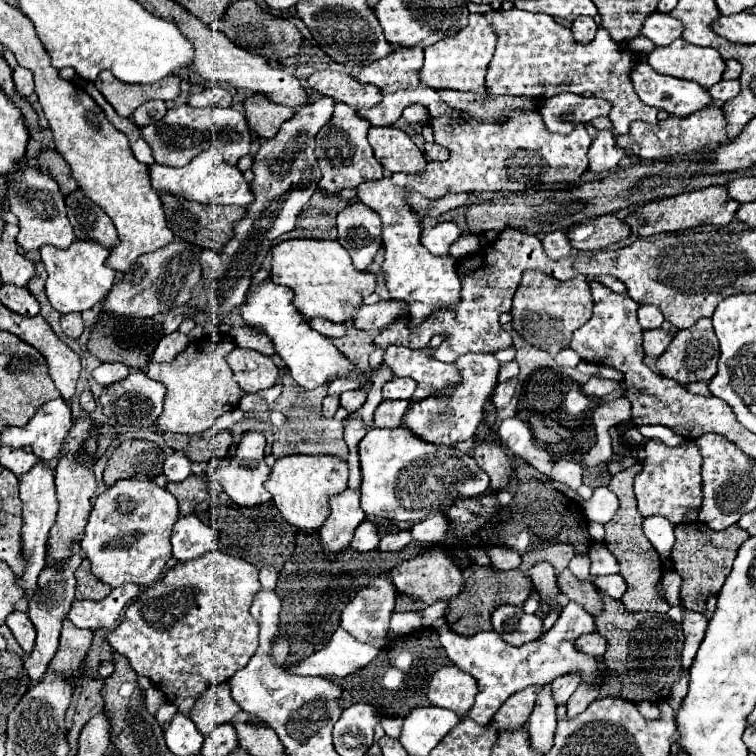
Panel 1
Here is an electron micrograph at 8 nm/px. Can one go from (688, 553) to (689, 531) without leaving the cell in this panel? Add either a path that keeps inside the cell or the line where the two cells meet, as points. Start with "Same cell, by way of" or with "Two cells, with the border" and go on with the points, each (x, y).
Same cell, by way of (693, 543)

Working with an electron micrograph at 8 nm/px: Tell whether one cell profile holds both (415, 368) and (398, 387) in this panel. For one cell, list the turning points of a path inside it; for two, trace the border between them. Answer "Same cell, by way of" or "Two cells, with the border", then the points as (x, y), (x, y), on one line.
Two cells, with the border (394, 376), (410, 377), (412, 380), (415, 380), (417, 386), (416, 391), (413, 395), (413, 400), (411, 401)

